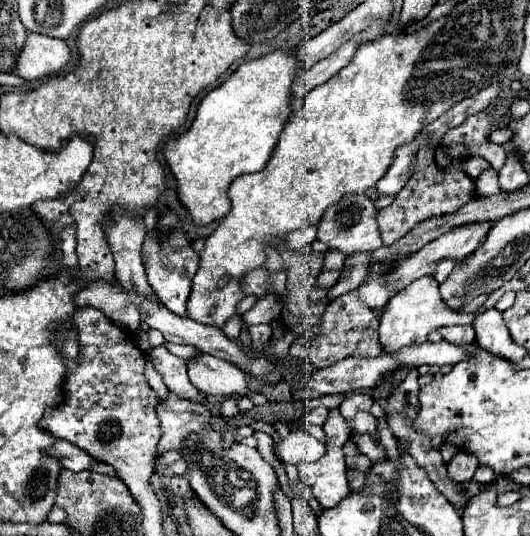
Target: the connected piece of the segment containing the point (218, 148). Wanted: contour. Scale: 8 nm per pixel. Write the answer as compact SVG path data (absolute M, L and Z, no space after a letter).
M273 51L261 59L243 63L233 71L219 87L211 89L199 103L197 115L187 129L187 133L177 135L175 139L167 141L163 147L163 157L177 181L177 197L179 203L187 209L191 221L195 225L209 225L227 215L231 209L231 201L227 197L227 189L231 181L243 173L257 173L261 171L283 131L285 121L293 113L293 105L289 105L289 89L299 73L299 59L289 55L287 51Z

